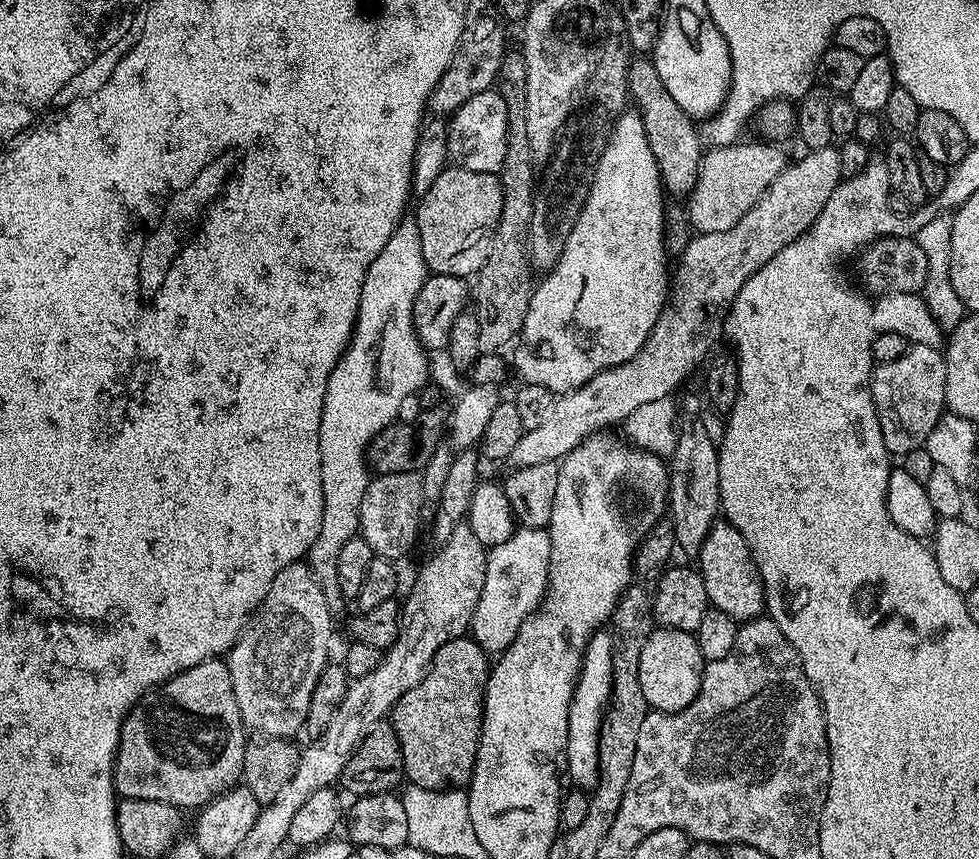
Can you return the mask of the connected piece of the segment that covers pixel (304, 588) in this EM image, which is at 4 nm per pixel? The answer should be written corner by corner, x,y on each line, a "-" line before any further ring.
307,563
286,566
286,570
270,582
270,590
266,590
263,602
252,613
232,651
226,656
234,698
249,733
257,732
260,738
292,738
296,731
304,728
310,697
314,695
314,682
318,682
318,674
322,674
324,665
330,660
328,639
332,636
332,616
334,612
328,606
326,594

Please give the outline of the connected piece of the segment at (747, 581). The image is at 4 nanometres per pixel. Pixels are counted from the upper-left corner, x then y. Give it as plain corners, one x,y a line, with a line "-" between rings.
717,523
710,534
706,534
706,542
702,542
698,557
698,571
702,582
706,582
711,607
722,610
722,614
730,614
730,618
737,622
747,622
765,615
762,574
750,554
750,546
746,546
746,538
742,538
742,534
738,534
731,524

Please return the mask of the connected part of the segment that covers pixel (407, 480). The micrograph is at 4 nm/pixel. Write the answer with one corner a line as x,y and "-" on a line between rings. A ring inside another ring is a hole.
414,472
377,475
369,479
368,489
362,498
359,535
370,542
373,553
381,560
400,562
416,544
420,532
420,515
426,511
422,482

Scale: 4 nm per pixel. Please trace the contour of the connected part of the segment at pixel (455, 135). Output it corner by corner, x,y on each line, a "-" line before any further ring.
498,90
474,94
457,112
451,113
448,125
448,159
455,167
479,172
499,173
508,145
508,111

